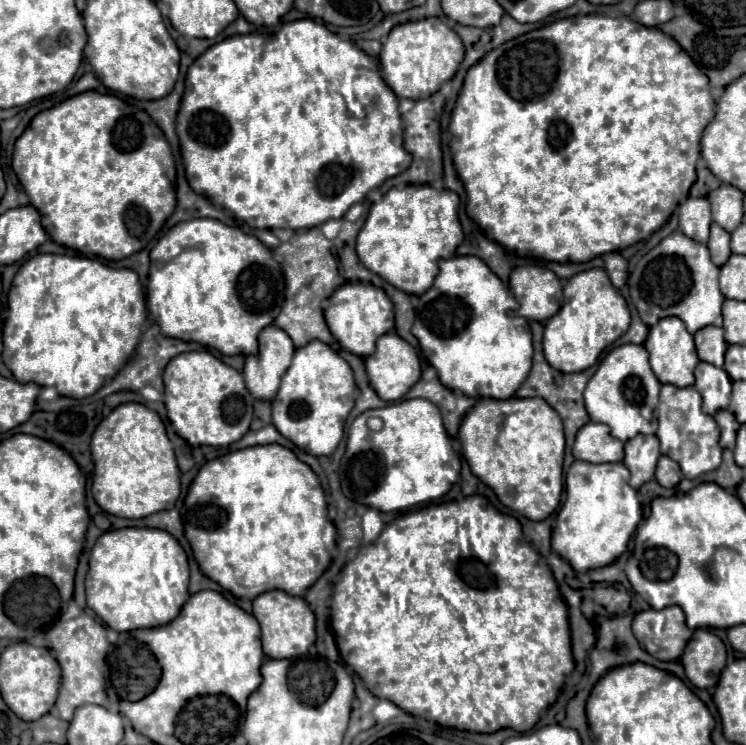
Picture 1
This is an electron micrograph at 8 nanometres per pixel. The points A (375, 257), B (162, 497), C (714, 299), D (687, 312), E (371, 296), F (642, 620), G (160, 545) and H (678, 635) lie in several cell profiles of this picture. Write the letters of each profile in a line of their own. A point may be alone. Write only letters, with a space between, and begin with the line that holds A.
A
B
C D
E
F H
G

